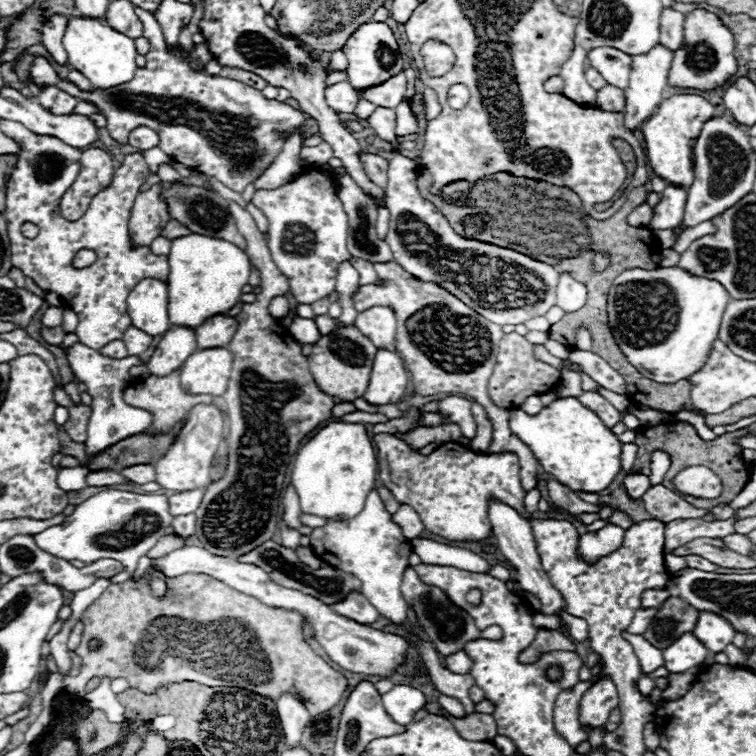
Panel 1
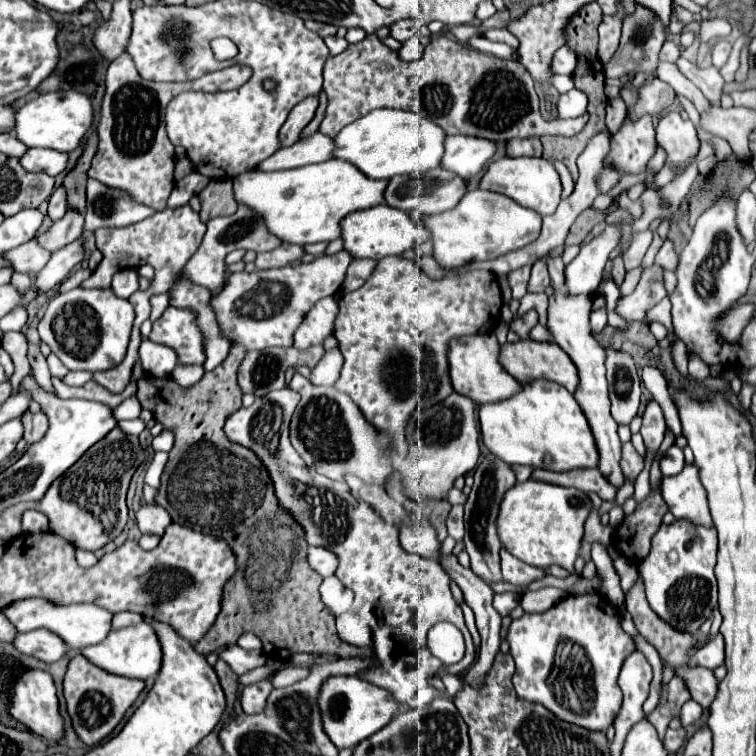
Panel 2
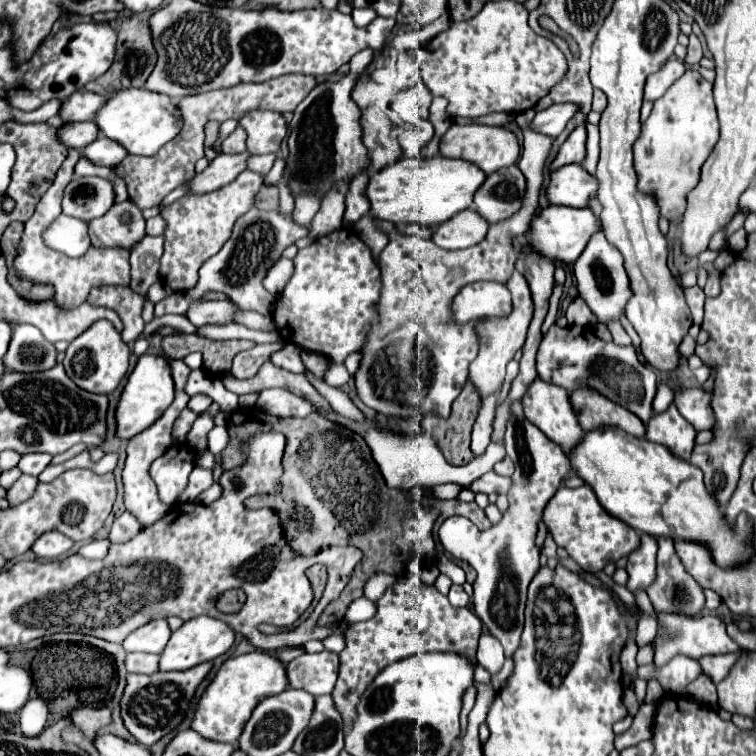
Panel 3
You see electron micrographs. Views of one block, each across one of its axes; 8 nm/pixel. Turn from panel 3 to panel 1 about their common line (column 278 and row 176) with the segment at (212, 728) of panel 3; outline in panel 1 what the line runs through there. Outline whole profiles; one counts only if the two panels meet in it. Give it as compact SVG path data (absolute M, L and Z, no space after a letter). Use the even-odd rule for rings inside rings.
M674 94L670 98L664 98L656 112L642 122L642 134L646 144L646 156L648 166L672 184L684 184L690 186L694 180L694 160L692 160L692 148L696 144L696 138L704 126L704 122L716 114L716 108L698 94Z

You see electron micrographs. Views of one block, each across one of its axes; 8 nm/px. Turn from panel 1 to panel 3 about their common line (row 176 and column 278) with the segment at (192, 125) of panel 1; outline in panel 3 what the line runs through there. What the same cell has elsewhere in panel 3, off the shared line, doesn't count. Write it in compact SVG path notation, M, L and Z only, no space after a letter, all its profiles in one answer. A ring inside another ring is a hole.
M252 208L250 212L246 212L246 216L240 216L236 220L234 232L232 232L230 240L222 246L222 250L204 262L204 266L200 268L202 278L198 280L196 288L192 288L190 292L176 292L176 294L166 296L164 300L156 302L154 316L186 314L190 300L202 298L202 294L208 290L224 292L238 308L256 310L264 316L270 316L276 296L264 290L262 280L264 280L268 268L282 256L282 250L286 246L294 244L302 236L306 236L306 228L298 228L290 220L290 216L280 216L278 212L262 212L258 208Z

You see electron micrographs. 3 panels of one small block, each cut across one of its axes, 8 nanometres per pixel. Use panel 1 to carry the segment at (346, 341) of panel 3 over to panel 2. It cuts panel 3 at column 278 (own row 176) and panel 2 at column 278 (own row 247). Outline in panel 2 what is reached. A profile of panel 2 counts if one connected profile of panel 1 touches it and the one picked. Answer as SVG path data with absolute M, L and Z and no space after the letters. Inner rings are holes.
M342 250L330 256L322 254L310 264L230 274L226 286L212 296L216 318L224 336L232 342L242 342L246 350L292 346L294 332L310 312L310 308L320 298L332 296L340 290L350 262L350 252Z

